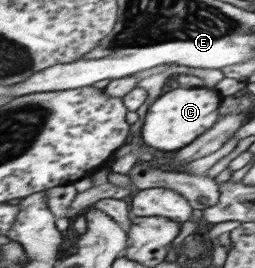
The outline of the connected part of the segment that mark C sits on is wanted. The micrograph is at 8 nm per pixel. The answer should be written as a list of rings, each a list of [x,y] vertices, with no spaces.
[[[205,85],[199,89],[181,89],[181,86],[159,95],[147,108],[141,127],[143,143],[159,151],[181,150],[194,141],[205,129],[210,129],[217,119],[219,95]]]

